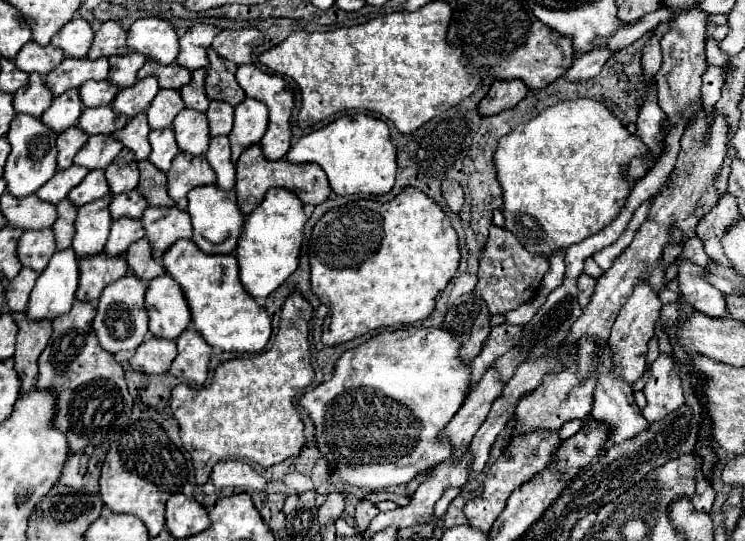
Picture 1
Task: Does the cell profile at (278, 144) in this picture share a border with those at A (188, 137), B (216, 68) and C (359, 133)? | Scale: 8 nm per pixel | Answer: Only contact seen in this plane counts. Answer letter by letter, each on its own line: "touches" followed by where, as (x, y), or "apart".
A: apart
B: touches (238, 83)
C: touches (288, 150)

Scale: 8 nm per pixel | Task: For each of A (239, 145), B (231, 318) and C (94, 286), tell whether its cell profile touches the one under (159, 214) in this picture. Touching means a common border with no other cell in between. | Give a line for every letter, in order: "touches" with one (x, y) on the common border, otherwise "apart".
A: apart
B: touches (172, 244)
C: apart

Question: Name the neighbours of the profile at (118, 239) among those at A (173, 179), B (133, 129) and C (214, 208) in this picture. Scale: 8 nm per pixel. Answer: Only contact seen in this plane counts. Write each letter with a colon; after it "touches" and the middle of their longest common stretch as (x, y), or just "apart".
A: apart
B: apart
C: apart

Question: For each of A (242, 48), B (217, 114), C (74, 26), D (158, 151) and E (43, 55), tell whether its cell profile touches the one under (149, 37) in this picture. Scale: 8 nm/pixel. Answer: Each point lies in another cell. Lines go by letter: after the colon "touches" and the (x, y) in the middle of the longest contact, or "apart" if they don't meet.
A: apart
B: apart
C: apart
D: apart
E: apart

